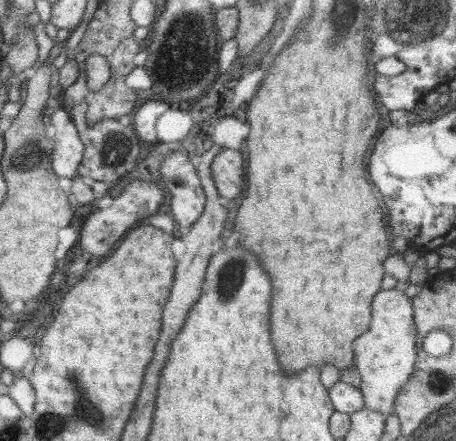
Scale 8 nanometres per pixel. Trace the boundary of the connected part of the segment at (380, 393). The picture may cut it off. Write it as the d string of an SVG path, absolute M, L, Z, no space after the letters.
M381 288L374 296L371 306L370 326L353 342L353 365L360 373L359 389L362 391L365 407L387 416L393 412L398 391L414 372L417 328L411 299L402 291Z

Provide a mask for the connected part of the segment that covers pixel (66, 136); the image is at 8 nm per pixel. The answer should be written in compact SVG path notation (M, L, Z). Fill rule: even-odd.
M64 108L51 112L51 124L55 128L51 165L53 171L64 178L74 178L84 156L85 146L79 137L77 128Z

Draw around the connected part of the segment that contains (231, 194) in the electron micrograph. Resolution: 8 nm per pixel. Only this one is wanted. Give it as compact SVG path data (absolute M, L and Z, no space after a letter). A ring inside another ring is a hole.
M222 148L212 159L211 175L220 196L238 201L244 184L244 160L239 150Z

